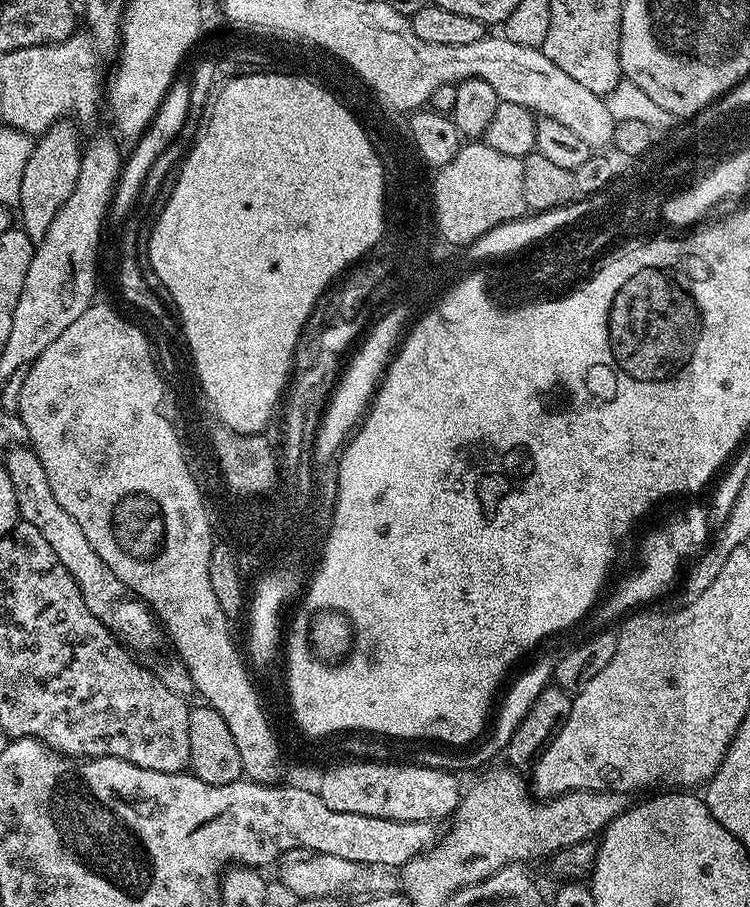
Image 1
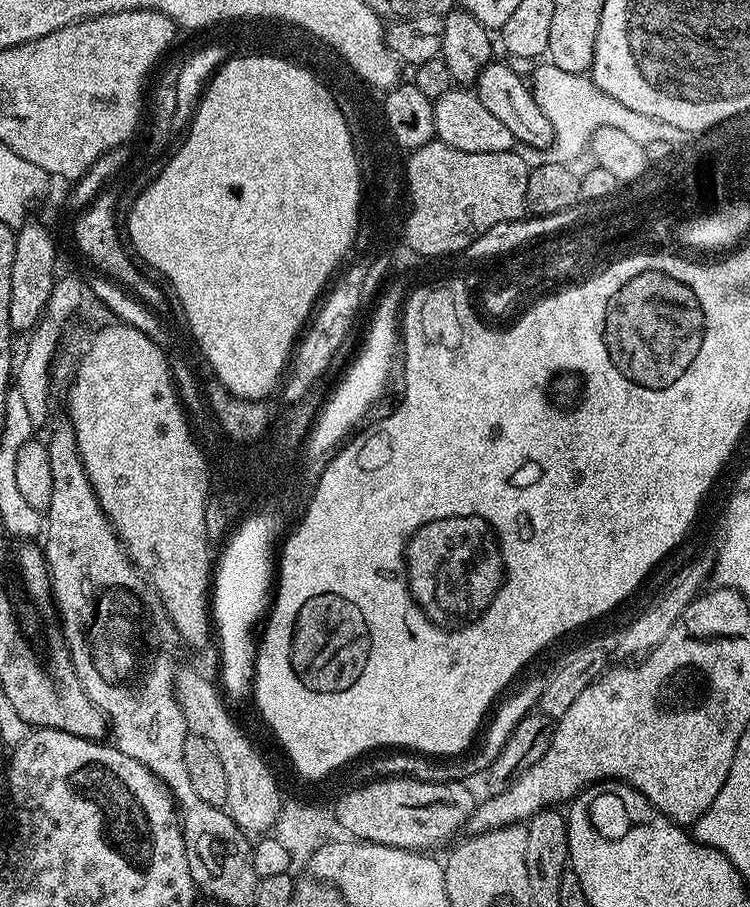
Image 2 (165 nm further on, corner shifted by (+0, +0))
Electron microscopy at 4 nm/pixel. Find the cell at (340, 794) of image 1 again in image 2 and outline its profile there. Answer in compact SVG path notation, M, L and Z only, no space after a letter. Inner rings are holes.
M409 779L405 783L379 784L356 792L340 802L338 819L355 839L369 840L395 848L432 850L435 844L448 840L467 825L478 803L468 784L436 779L434 783Z

